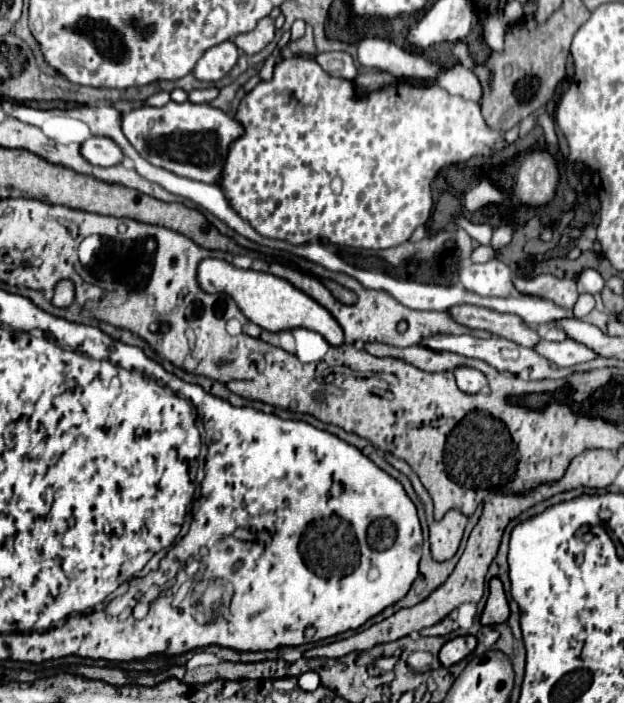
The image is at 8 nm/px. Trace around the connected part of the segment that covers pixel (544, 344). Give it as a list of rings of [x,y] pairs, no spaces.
[[[567,337],[565,341],[553,343],[553,341],[539,341],[539,345],[535,347],[535,351],[543,357],[547,357],[551,363],[555,363],[557,367],[571,367],[583,361],[591,361],[595,357],[599,357],[593,349],[589,349],[583,343],[577,343],[575,339]]]

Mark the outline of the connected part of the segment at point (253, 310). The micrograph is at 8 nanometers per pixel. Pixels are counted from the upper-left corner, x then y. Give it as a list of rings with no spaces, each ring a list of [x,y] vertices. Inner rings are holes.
[[[209,257],[199,261],[197,265],[197,283],[205,293],[231,295],[237,307],[243,311],[243,315],[267,331],[285,331],[285,329],[305,327],[315,333],[321,333],[333,347],[343,343],[343,331],[339,329],[339,323],[331,317],[331,313],[327,313],[327,309],[323,309],[317,301],[313,301],[309,295],[295,289],[289,281],[281,277],[253,271],[253,269],[237,269],[223,259]]]

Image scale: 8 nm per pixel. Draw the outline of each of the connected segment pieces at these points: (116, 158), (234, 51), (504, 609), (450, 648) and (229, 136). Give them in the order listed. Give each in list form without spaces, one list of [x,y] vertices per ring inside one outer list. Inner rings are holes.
[[[93,135],[81,143],[79,151],[91,165],[111,167],[111,165],[117,165],[123,161],[123,151],[109,137],[95,137]]]
[[[223,41],[221,45],[215,45],[215,49],[207,49],[207,53],[197,61],[193,75],[199,81],[215,83],[233,69],[233,65],[237,63],[237,57],[239,57],[239,49],[235,47],[235,43]]]
[[[493,577],[489,581],[489,597],[479,621],[483,625],[497,625],[497,623],[505,623],[507,617],[509,617],[509,605],[503,591],[503,583],[497,577]]]
[[[471,635],[465,637],[455,637],[451,641],[447,641],[441,651],[439,651],[439,661],[443,663],[443,667],[451,667],[455,663],[459,663],[461,659],[465,659],[469,653],[473,653],[477,645],[477,639]]]
[[[169,101],[163,107],[137,107],[123,115],[123,131],[139,155],[149,163],[203,183],[221,181],[229,145],[245,133],[243,125],[225,111],[207,103],[195,105],[189,101]]]

